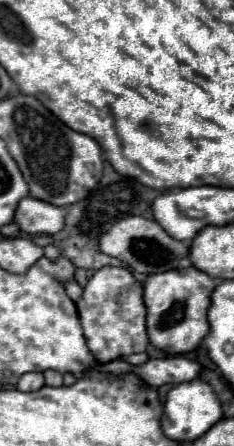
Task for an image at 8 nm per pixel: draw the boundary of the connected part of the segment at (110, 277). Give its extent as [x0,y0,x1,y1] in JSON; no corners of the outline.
[76,266,148,362]

